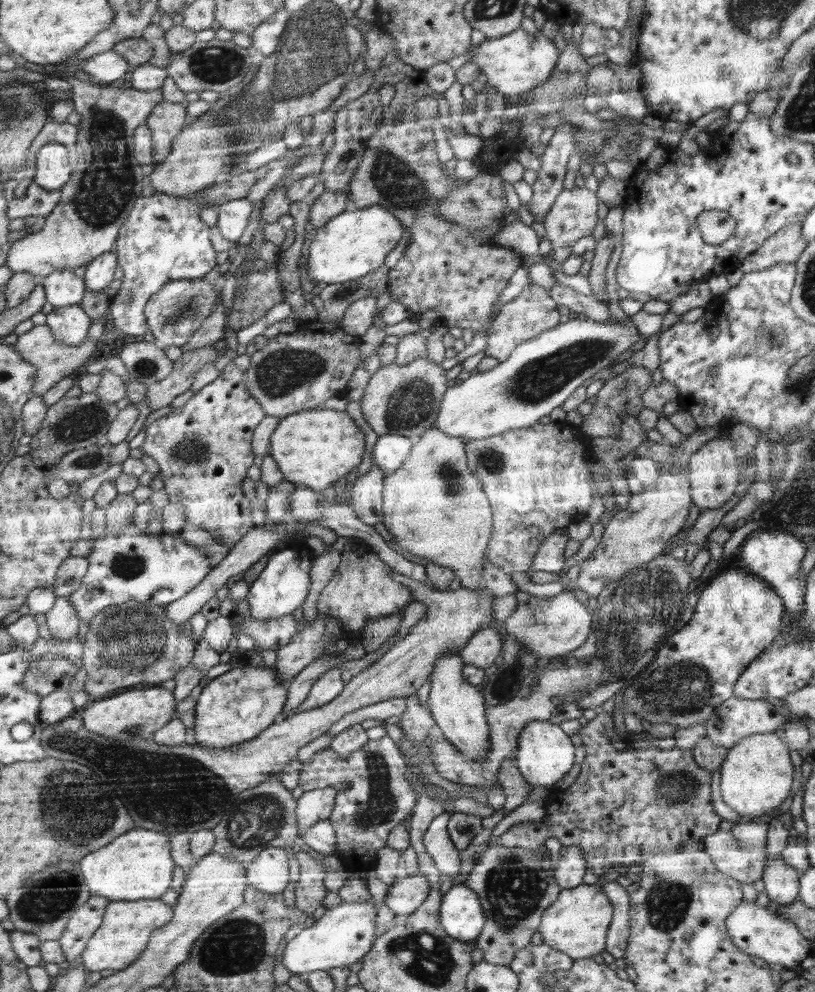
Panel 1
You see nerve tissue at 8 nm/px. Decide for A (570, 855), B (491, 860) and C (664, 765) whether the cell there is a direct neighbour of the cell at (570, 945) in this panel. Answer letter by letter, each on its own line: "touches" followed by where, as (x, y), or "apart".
A: touches (572, 887)
B: touches (553, 902)
C: touches (610, 903)

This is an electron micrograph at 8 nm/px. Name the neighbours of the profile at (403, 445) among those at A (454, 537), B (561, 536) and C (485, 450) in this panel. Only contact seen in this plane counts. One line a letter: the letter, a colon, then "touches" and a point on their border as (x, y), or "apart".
A: touches (402, 462)
B: apart
C: apart

